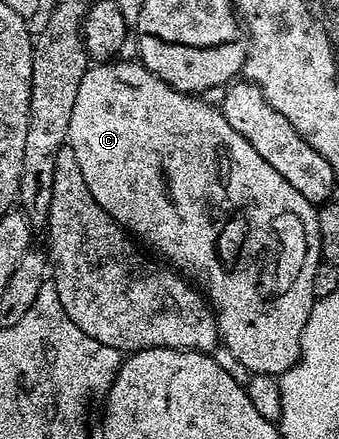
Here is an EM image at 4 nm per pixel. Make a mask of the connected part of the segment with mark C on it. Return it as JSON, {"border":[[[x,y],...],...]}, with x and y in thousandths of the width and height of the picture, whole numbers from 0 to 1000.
{"border":[[[330,134],[313,144],[280,144],[260,155],[251,180],[239,180],[227,235],[215,235],[215,262],[204,271],[198,319],[227,362],[227,380],[239,380],[239,399],[251,399],[251,426],[263,426],[292,469],[378,533],[395,535],[413,551],[437,549],[463,574],[484,576],[496,585],[490,592],[605,670],[634,718],[634,733],[646,740],[655,793],[670,793],[729,838],[732,852],[788,850],[796,859],[823,859],[882,829],[894,747],[935,683],[923,667],[923,631],[947,597],[935,476],[912,453],[900,453],[900,444],[888,444],[888,435],[873,435],[844,408],[829,408],[829,399],[817,399],[817,390],[805,390],[805,380],[794,380],[794,371],[782,371],[782,362],[746,344],[720,312],[676,289],[655,253],[599,230],[608,228],[499,198],[499,189],[451,171],[407,137]]]}

